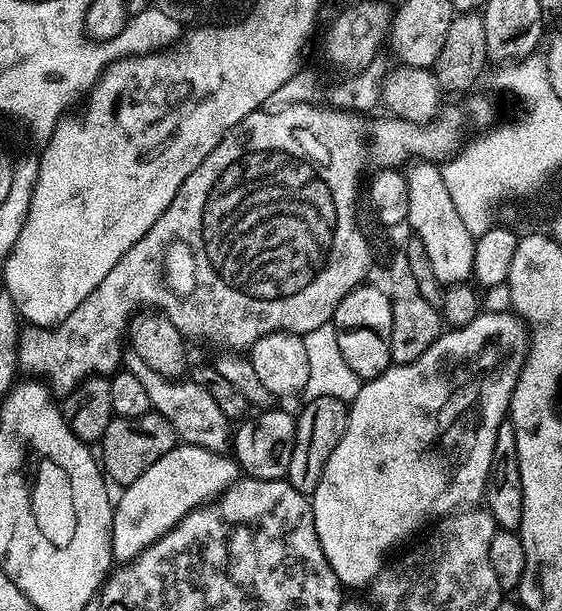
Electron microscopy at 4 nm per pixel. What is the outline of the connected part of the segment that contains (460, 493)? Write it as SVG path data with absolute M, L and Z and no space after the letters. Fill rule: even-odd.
M509 309L506 311L482 310L467 325L446 330L429 346L427 353L423 353L415 361L391 365L379 377L362 382L359 393L353 398L352 403L348 404L347 429L343 433L339 445L335 445L335 453L331 453L331 457L327 457L327 465L323 465L323 477L319 477L319 485L313 490L311 496L315 533L318 535L319 545L323 549L323 557L327 557L331 569L335 569L335 577L339 577L342 588L368 588L386 566L387 560L390 558L388 555L400 543L405 543L412 535L419 534L428 523L436 524L446 517L452 517L482 502L485 483L489 479L489 470L493 464L495 433L499 429L499 425L506 422L509 414L509 398L513 396L513 390L519 381L519 373L523 369L526 357L529 356L530 340L531 331L520 315ZM457 363L465 363L465 372L461 372L457 368ZM463 375L469 391L467 388L461 387Z

